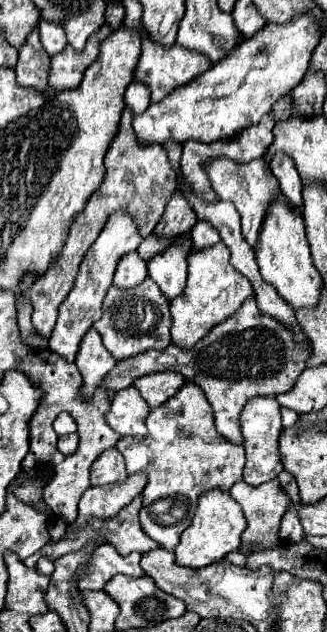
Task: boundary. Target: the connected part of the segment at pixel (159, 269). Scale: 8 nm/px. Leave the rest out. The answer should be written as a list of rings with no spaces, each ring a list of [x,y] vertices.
[[[185,235],[165,253],[147,261],[149,277],[159,285],[167,301],[173,301],[185,289],[187,281],[187,251],[191,249],[191,237]]]

